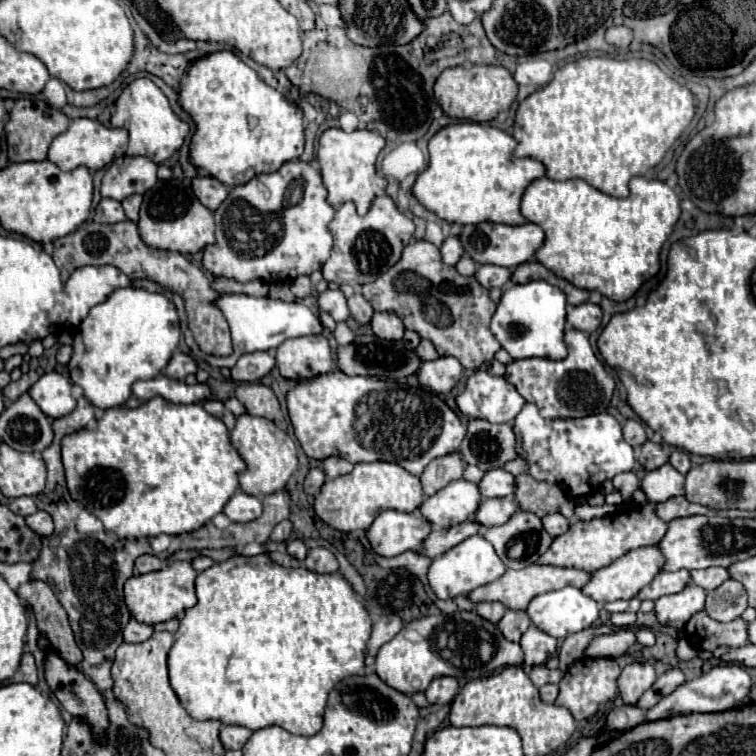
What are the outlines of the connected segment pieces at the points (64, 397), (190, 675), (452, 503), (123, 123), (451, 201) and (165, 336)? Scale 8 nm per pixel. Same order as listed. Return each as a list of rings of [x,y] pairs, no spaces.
[[[57,372],[41,376],[37,380],[37,384],[31,386],[29,396],[43,410],[43,414],[53,420],[73,412],[73,408],[77,404],[71,394],[71,382]]]
[[[259,554],[253,558],[233,556],[221,564],[215,564],[197,576],[197,598],[199,602],[185,612],[181,618],[179,630],[175,632],[175,644],[169,652],[169,680],[177,698],[195,720],[219,720],[223,724],[239,724],[251,730],[281,726],[291,734],[313,736],[323,726],[323,710],[327,706],[329,692],[339,684],[345,676],[363,676],[365,674],[365,658],[367,658],[367,640],[371,636],[371,618],[357,598],[353,586],[341,574],[317,574],[307,568],[283,568],[267,558],[267,554]]]
[[[461,478],[453,480],[453,484],[427,498],[419,510],[433,526],[451,528],[473,518],[481,500],[483,496],[479,492],[479,486]]]
[[[137,78],[121,92],[121,96],[115,102],[111,126],[129,130],[129,144],[127,144],[129,156],[145,156],[155,164],[161,164],[163,160],[171,158],[181,148],[191,130],[189,124],[183,122],[173,112],[167,96],[149,78]]]
[[[463,122],[463,124],[445,126],[429,140],[431,160],[429,160],[427,170],[417,176],[417,182],[413,186],[413,196],[427,210],[435,212],[439,218],[447,222],[457,222],[457,224],[501,222],[501,224],[513,224],[513,226],[525,224],[527,218],[519,210],[521,196],[533,180],[545,176],[545,166],[533,158],[515,158],[513,156],[515,146],[517,146],[517,140],[513,136],[489,124]]]
[[[117,288],[105,302],[93,306],[89,316],[81,322],[79,332],[73,340],[73,356],[69,360],[71,380],[85,390],[85,398],[101,410],[121,406],[131,396],[131,384],[135,380],[149,380],[161,374],[165,364],[171,360],[173,350],[181,338],[179,316],[175,304],[159,292],[149,292],[145,288]]]

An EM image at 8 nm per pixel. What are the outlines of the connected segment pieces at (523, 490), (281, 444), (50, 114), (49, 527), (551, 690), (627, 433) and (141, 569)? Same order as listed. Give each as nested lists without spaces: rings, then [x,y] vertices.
[[[517,476],[517,490],[515,500],[523,510],[529,510],[543,518],[545,514],[559,512],[561,502],[565,500],[565,494],[557,484],[533,480],[531,476]]]
[[[243,414],[237,418],[237,424],[231,432],[231,442],[241,454],[241,458],[247,464],[247,470],[239,474],[241,490],[259,496],[259,494],[273,494],[285,488],[289,476],[297,470],[297,448],[291,436],[283,430],[279,430],[271,420],[257,418]]]
[[[19,98],[19,100],[15,100],[15,106],[11,110],[11,118],[5,126],[9,160],[11,162],[45,160],[53,138],[59,136],[61,132],[65,132],[67,128],[69,128],[69,118],[61,110],[55,110],[49,104],[45,104],[41,98]]]
[[[39,510],[33,516],[29,516],[27,526],[33,532],[37,532],[39,536],[51,536],[53,534],[53,518],[45,510]]]
[[[545,684],[545,686],[539,688],[539,692],[541,692],[541,700],[543,702],[553,704],[555,698],[557,698],[557,694],[559,694],[559,686],[557,684]]]
[[[627,420],[625,426],[623,426],[623,436],[625,440],[635,448],[635,446],[641,446],[645,440],[647,440],[647,434],[645,434],[645,428],[641,426],[641,422],[637,420]]]
[[[139,556],[135,560],[135,572],[137,574],[147,574],[147,572],[155,572],[155,570],[161,570],[163,568],[163,562],[157,558],[157,556]]]

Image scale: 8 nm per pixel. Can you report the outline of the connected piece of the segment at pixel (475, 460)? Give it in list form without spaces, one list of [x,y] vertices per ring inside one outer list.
[[[471,420],[461,444],[461,456],[467,464],[475,464],[485,472],[503,468],[505,462],[517,458],[517,438],[513,426]]]

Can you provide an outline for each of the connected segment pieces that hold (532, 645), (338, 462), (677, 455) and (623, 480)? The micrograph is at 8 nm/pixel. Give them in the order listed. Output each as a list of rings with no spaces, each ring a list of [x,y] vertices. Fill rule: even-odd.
[[[531,624],[527,632],[521,636],[521,648],[525,652],[525,664],[537,666],[537,664],[545,664],[547,658],[555,654],[557,640]]]
[[[331,456],[331,458],[323,460],[323,470],[325,470],[327,478],[337,478],[337,476],[349,474],[353,470],[353,464],[349,460],[345,460],[345,458]]]
[[[673,450],[671,458],[669,458],[669,464],[673,468],[677,468],[681,474],[687,474],[689,468],[691,468],[691,460],[689,460],[689,454],[683,452],[683,450]]]
[[[621,472],[613,478],[613,486],[621,492],[624,501],[628,502],[631,494],[639,488],[639,480],[633,472]]]

